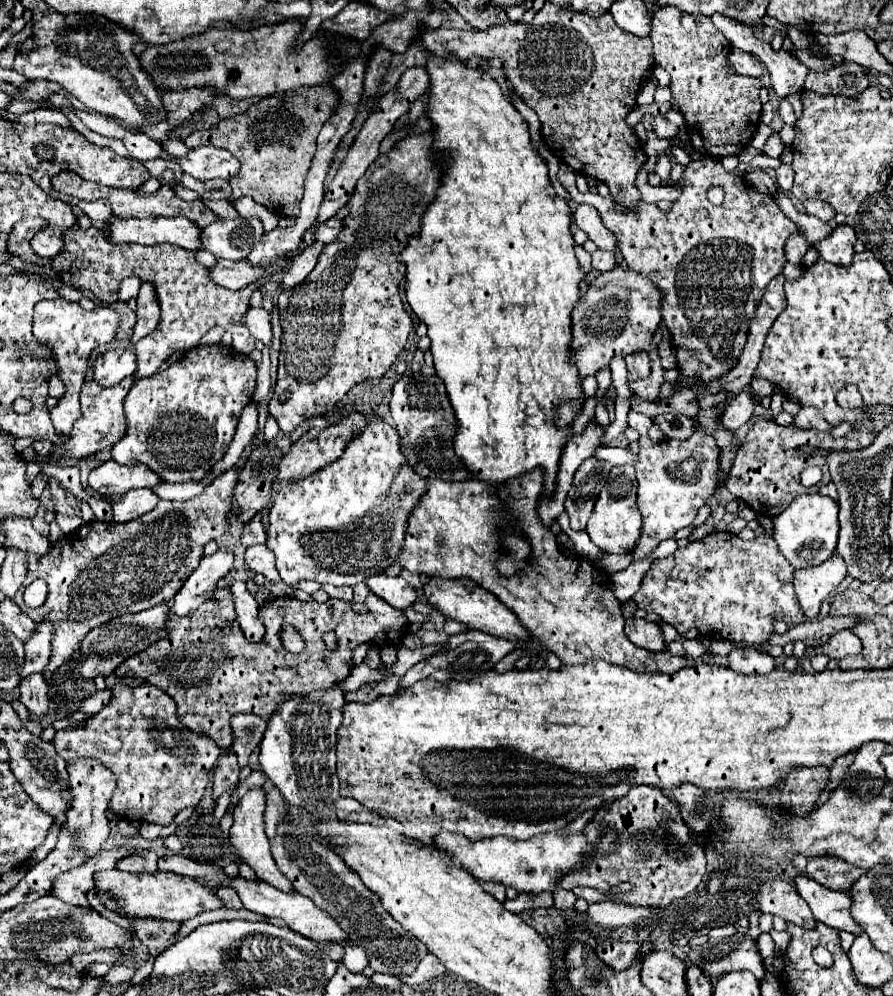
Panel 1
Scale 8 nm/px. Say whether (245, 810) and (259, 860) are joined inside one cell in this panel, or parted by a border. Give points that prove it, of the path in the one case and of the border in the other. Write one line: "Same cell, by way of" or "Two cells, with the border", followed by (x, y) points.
Same cell, by way of (256, 857)

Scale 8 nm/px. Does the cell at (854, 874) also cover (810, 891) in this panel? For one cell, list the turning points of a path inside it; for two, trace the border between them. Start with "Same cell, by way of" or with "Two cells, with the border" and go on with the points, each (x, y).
Two cells, with the border (805, 873), (811, 880), (819, 882), (825, 888), (850, 891)

